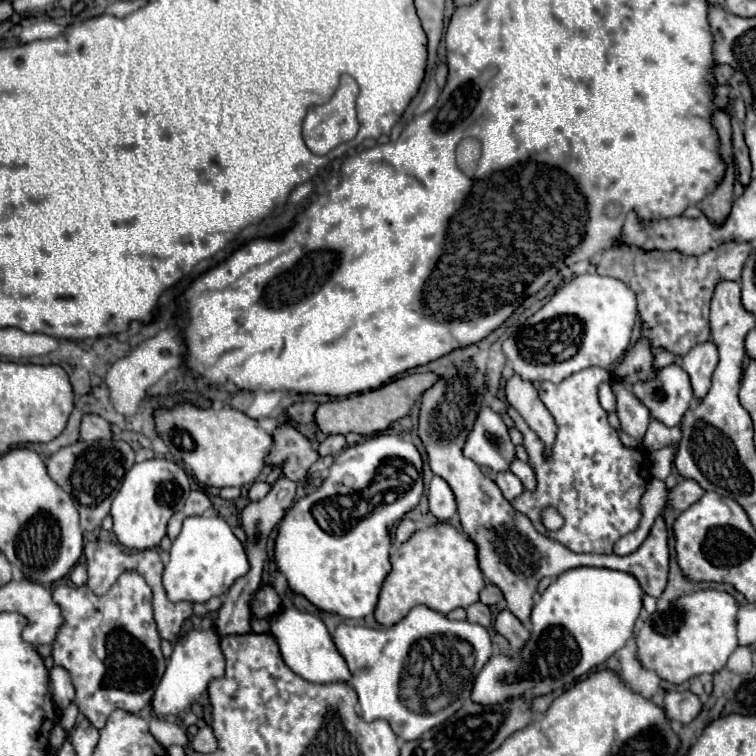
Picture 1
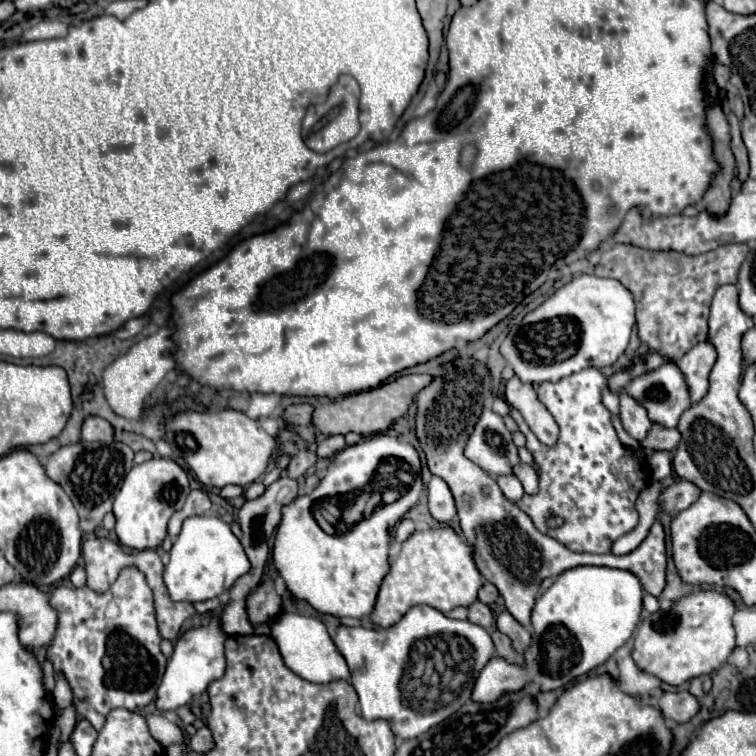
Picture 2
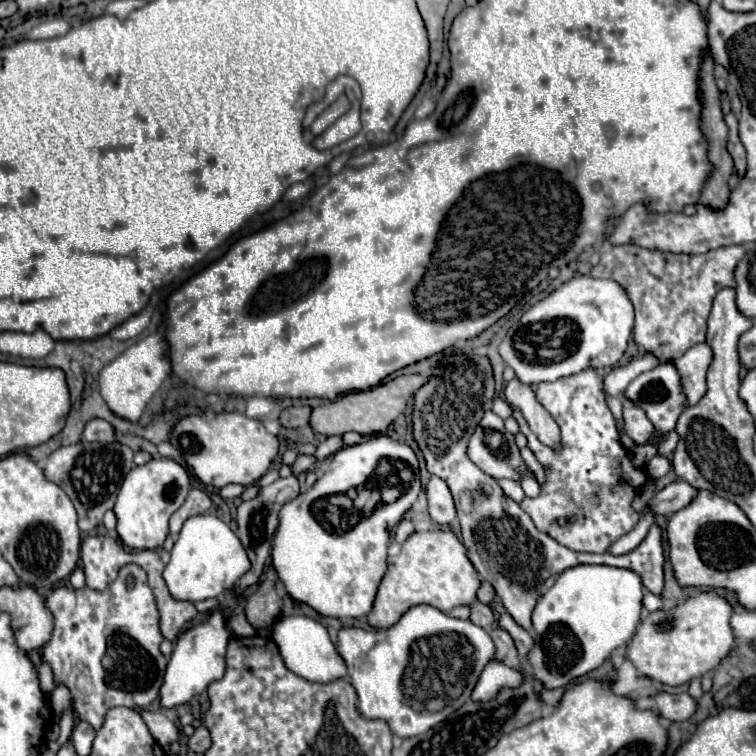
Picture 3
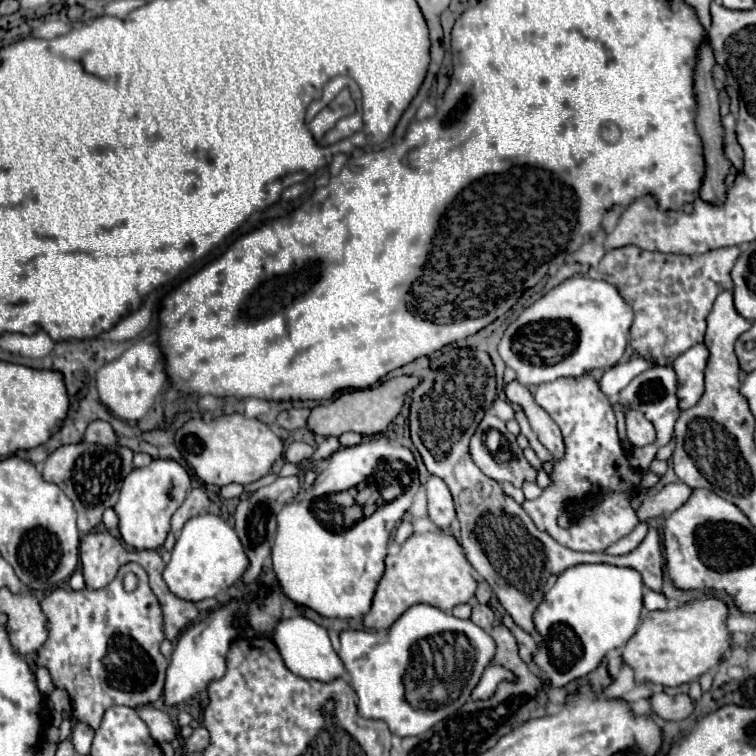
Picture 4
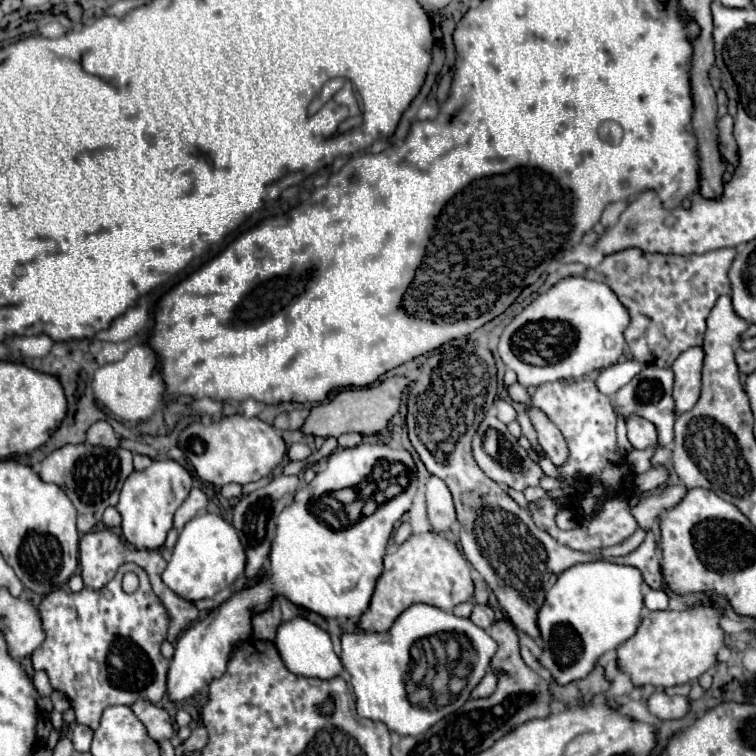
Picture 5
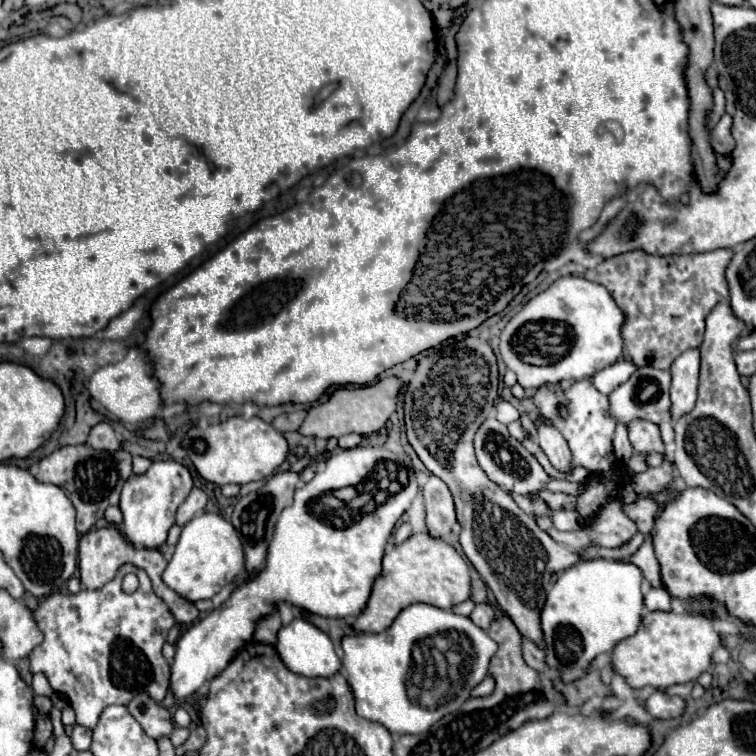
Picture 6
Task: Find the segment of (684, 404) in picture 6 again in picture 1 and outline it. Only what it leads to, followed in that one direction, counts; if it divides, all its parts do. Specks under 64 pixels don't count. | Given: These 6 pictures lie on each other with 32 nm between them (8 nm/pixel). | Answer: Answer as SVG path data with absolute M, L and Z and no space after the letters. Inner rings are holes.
M708 340L704 344L694 346L686 356L680 358L680 368L690 376L694 400L702 400L710 388L710 376L718 362L718 350Z

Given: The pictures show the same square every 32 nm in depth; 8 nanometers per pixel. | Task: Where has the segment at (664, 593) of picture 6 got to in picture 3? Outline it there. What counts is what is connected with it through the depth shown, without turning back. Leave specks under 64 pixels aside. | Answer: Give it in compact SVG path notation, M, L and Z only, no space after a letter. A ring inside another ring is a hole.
M646 592L646 594L644 594L644 608L646 608L646 610L654 612L654 610L660 610L662 606L664 606L664 602L662 602L662 596L658 596L658 594L652 594L652 592Z

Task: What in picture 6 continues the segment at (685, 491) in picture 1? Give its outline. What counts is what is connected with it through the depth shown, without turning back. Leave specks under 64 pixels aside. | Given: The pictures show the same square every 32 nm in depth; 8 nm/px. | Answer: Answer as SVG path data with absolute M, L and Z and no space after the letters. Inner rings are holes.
M638 498L632 504L622 504L622 510L636 524L640 534L650 536L652 522L654 522L654 518L656 518L656 514L660 510L660 506L652 498Z

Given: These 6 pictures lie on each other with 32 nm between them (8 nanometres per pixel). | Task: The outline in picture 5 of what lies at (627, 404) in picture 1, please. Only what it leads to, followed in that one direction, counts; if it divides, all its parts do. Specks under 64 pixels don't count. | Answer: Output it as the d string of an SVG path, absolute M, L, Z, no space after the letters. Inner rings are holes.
M632 416L628 422L628 440L636 450L646 450L646 448L660 448L658 442L658 430L652 422L640 418L640 416Z

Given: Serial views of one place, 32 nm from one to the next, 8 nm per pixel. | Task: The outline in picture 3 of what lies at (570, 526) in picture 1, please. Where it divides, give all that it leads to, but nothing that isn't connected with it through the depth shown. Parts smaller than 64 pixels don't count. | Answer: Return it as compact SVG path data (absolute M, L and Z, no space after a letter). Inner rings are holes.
M596 370L580 372L556 382L542 382L536 388L536 398L560 426L562 450L552 452L544 444L534 444L536 440L528 422L519 410L513 411L519 431L528 438L530 450L546 470L546 484L542 486L540 496L524 498L520 506L540 532L550 534L562 546L576 552L606 552L610 544L638 524L640 516L632 508L632 500L644 486L646 472L632 464L630 452L620 442L616 420L606 404L602 378ZM558 516L564 516L568 524L558 526Z

